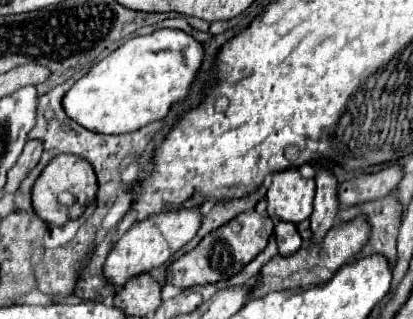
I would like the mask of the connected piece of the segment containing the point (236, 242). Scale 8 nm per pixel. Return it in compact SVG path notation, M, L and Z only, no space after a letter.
M258 212L238 214L232 222L206 234L194 250L190 250L182 258L174 260L168 268L168 280L174 286L186 290L188 286L210 284L210 282L230 278L230 276L238 274L252 258L258 256L258 252L266 246L268 238L272 236L272 228L274 228L274 224L268 214L258 214Z

